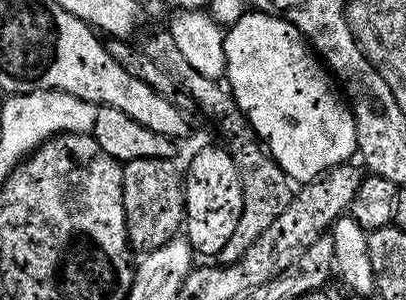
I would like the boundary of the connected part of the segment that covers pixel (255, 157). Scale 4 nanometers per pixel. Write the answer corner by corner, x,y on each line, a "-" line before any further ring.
163,28
156,34
149,35
145,52
153,60
153,64
160,66
173,79
176,87
181,88
182,93
184,90
207,113
208,120
215,122
220,136
223,137
222,145
229,152
229,156
233,156
243,193
241,220
237,220
237,229
234,230
233,236
229,236
225,248
221,248
217,258
223,264
236,262
253,244
253,240
257,240
257,236
261,236
261,232
265,232
265,228
269,228
269,224
273,224
273,220
277,220
277,216
281,216
281,212
285,212
285,208
293,197
293,183
271,157
266,146
263,145
259,133
241,112
230,89
220,79
203,76
201,72
197,72
197,68
193,68
193,64
189,64
189,60
185,60
185,56
181,56
177,44
173,44
170,29

